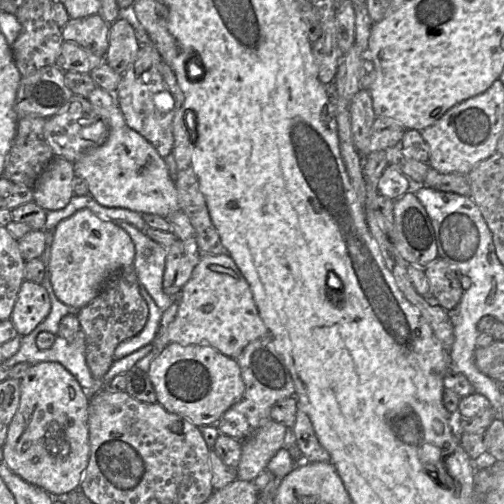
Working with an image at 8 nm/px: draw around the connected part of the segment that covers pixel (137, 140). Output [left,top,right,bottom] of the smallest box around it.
[73,87,179,218]

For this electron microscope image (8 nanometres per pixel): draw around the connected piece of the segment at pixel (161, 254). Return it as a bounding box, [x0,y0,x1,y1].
[116,223,178,312]

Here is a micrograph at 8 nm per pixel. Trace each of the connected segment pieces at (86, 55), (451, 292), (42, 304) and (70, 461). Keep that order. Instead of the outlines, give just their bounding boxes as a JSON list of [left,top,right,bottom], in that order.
[[55,41,105,73],[425,258,464,311],[11,280,51,336],[3,362,90,498]]

